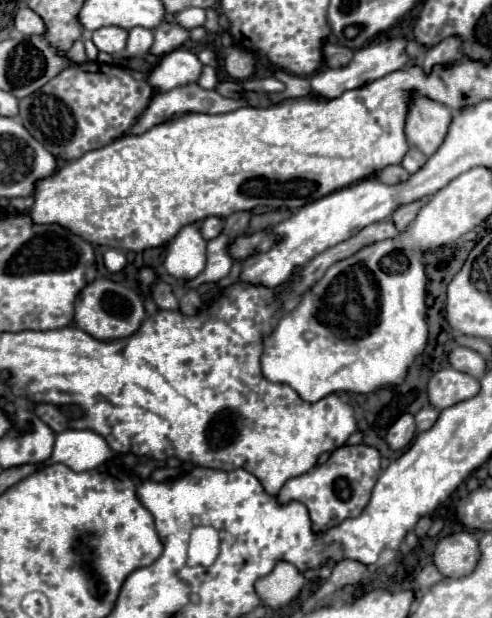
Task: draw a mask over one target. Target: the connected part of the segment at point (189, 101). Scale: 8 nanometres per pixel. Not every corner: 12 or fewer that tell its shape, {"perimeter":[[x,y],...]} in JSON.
{"perimeter":[[192,83],[154,95],[128,133],[176,113],[230,113],[248,105]]}

